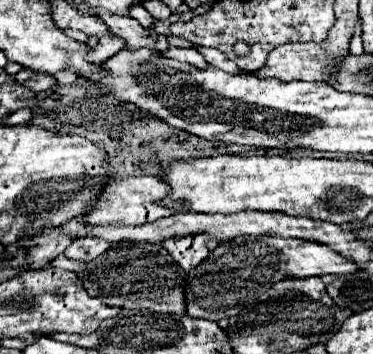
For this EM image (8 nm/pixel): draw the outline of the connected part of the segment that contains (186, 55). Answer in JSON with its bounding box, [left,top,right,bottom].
[163,47,211,69]

